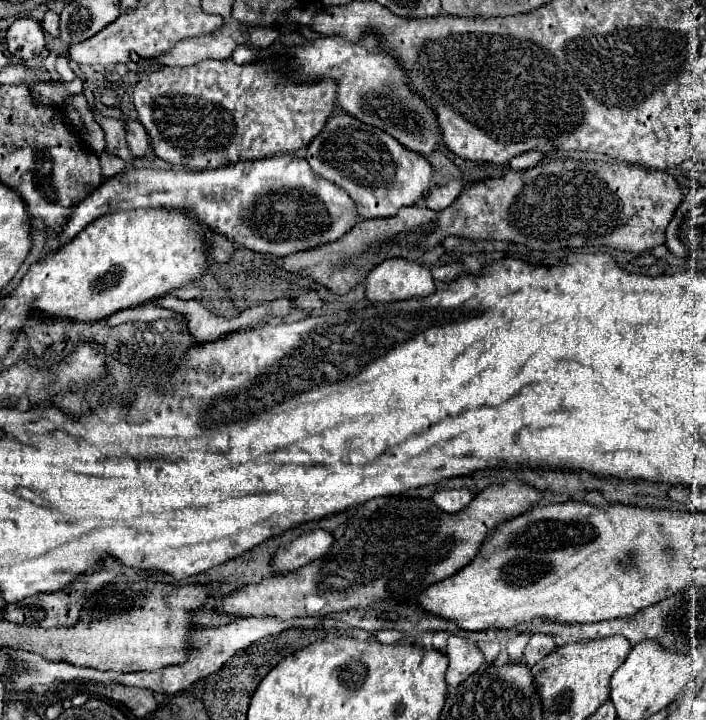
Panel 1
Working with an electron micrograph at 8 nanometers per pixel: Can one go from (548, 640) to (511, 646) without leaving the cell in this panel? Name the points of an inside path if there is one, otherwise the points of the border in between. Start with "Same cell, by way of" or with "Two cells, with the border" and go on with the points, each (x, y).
Two cells, with the border (522, 661), (524, 649), (526, 648), (526, 645), (528, 644), (531, 635)

